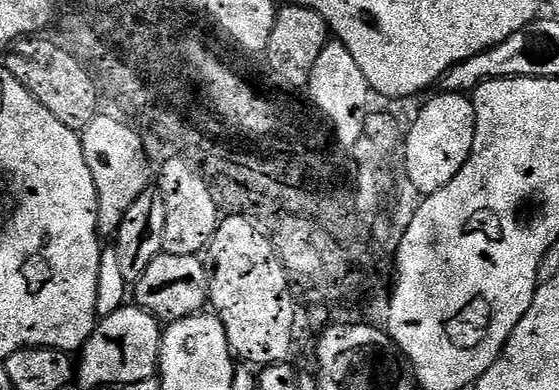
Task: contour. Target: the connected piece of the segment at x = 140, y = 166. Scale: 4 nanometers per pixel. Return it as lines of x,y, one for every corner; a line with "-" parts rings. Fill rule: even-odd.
97,115
89,126
85,126
80,135
82,154
93,174
93,182
99,190
102,203
115,197
119,210
125,210
152,183
153,176
147,173
147,152
143,149
143,140
136,129
120,117

